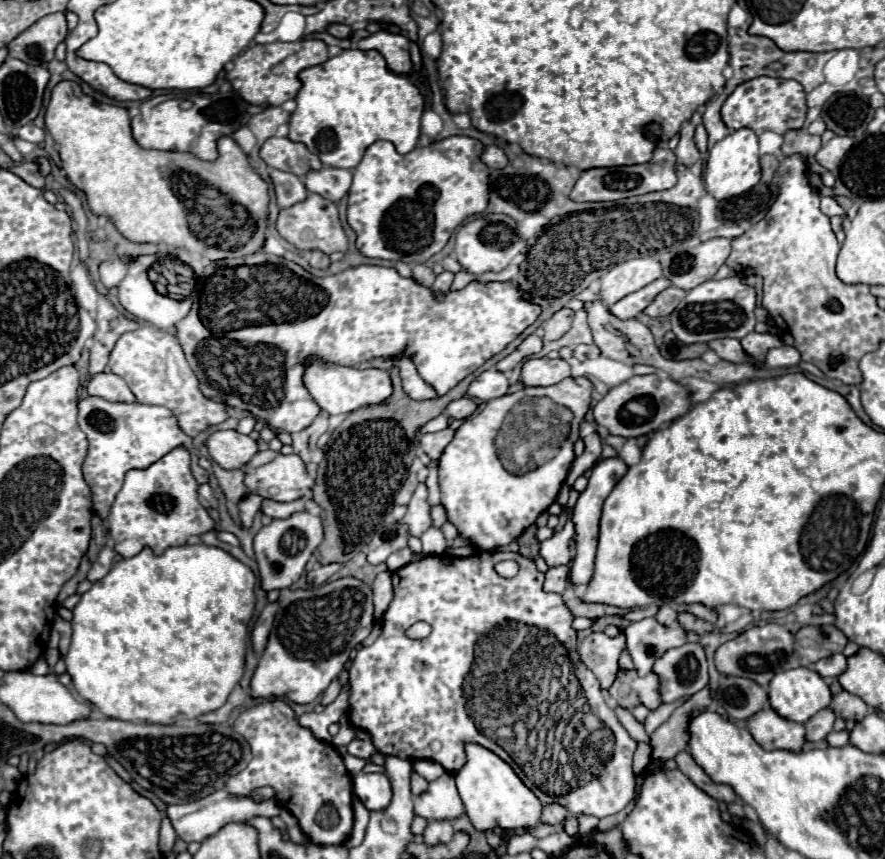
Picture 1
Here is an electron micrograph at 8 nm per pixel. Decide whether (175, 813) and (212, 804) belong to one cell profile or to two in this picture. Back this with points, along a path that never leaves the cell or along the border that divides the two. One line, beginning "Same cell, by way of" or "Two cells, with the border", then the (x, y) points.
Same cell, by way of (182, 810)

